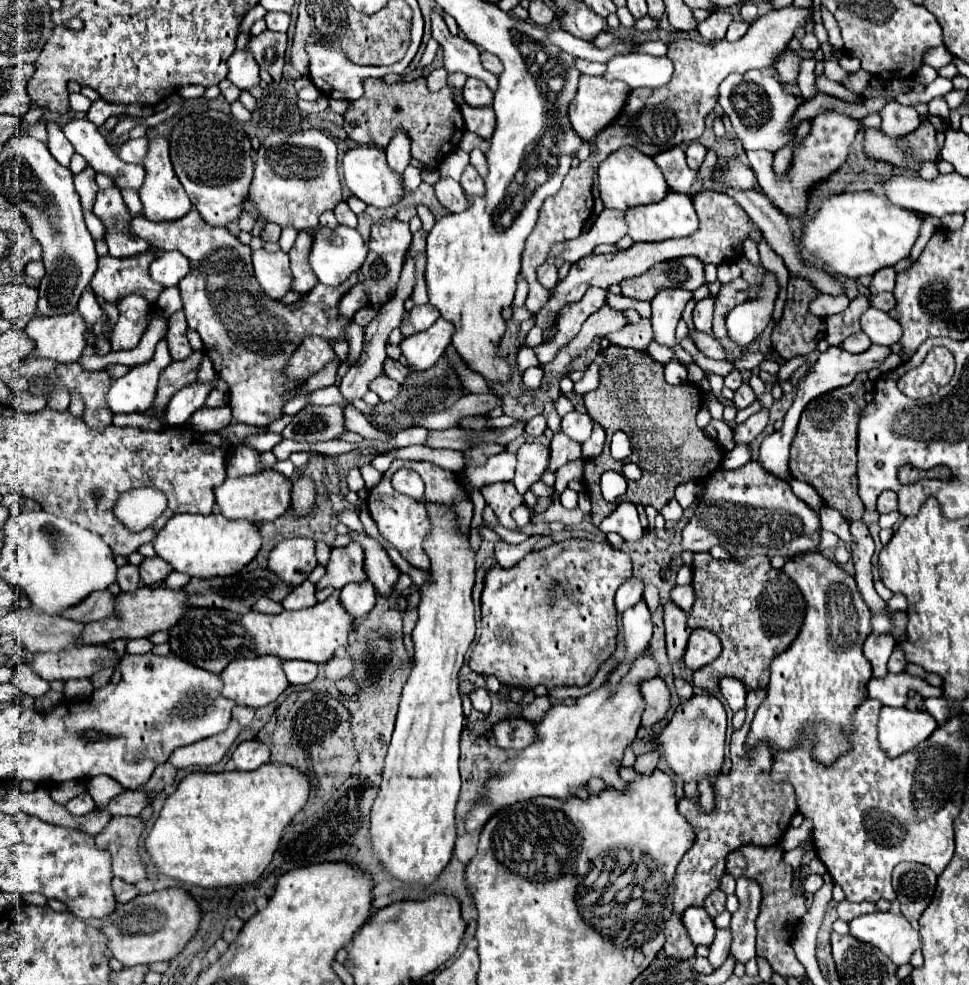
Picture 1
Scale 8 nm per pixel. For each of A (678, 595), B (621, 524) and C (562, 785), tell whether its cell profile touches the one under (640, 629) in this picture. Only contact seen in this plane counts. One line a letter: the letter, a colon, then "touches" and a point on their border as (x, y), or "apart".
A: apart
B: apart
C: touches (626, 672)

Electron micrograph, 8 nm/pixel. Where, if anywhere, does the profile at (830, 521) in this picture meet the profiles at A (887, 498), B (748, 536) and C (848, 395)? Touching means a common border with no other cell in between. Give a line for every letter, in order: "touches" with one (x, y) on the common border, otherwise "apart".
A: apart
B: touches (819, 521)
C: touches (838, 511)

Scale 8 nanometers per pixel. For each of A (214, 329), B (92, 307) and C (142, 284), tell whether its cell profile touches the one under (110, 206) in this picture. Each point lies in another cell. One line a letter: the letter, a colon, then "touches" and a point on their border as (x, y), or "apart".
A: touches (137, 235)
B: apart
C: touches (129, 256)

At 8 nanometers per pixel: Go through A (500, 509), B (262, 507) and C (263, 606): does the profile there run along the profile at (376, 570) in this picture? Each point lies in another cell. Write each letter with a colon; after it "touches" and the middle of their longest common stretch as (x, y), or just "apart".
A: apart
B: apart
C: apart

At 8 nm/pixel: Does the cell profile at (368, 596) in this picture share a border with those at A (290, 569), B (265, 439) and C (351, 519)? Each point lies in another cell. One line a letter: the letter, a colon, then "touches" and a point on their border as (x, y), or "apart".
A: apart
B: apart
C: apart

